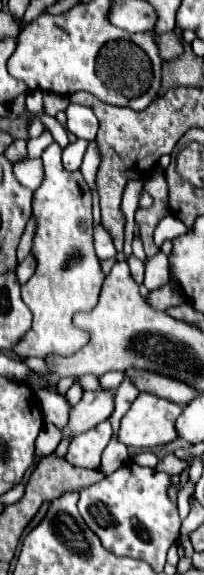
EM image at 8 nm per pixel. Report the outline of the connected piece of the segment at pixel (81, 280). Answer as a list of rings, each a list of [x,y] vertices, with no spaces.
[[[52,142],[42,152],[44,180],[38,190],[32,192],[32,218],[36,232],[32,238],[32,256],[36,270],[32,278],[22,286],[22,300],[34,314],[34,324],[28,336],[16,344],[18,356],[44,358],[48,352],[60,356],[76,354],[86,342],[88,334],[72,324],[74,312],[92,310],[96,306],[104,272],[94,250],[94,226],[92,226],[92,192],[84,182],[80,170],[68,172],[60,160],[62,148]]]

